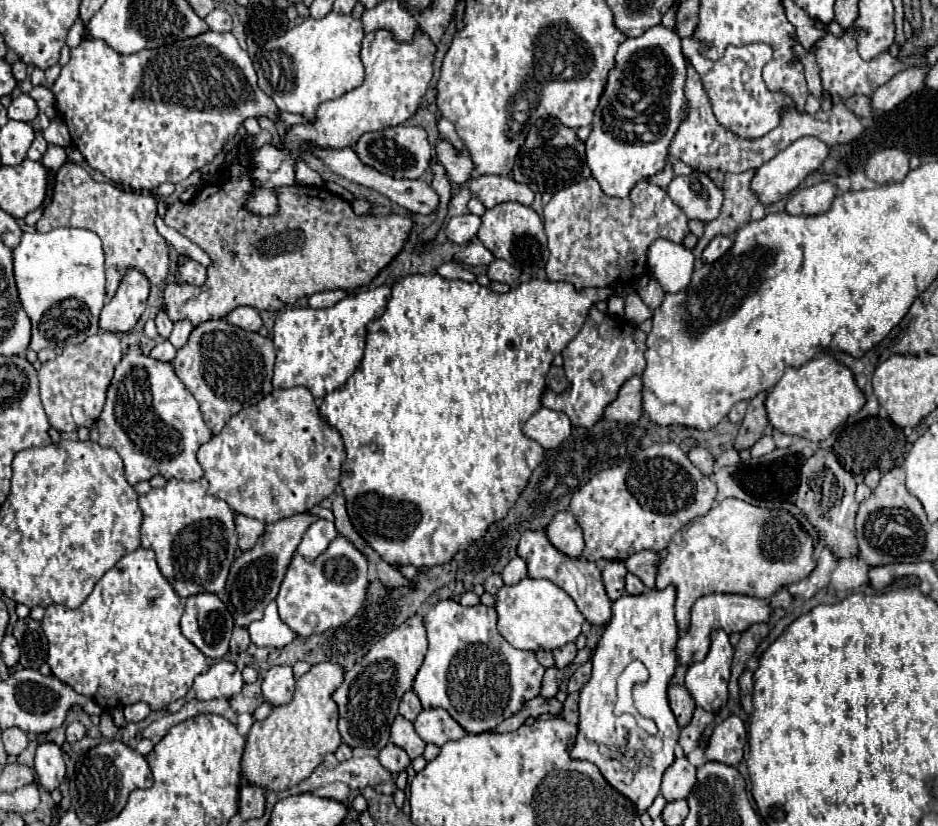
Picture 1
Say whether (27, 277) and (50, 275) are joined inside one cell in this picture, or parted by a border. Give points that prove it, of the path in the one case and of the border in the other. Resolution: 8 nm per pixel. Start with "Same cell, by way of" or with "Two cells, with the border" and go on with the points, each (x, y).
Same cell, by way of (38, 274)

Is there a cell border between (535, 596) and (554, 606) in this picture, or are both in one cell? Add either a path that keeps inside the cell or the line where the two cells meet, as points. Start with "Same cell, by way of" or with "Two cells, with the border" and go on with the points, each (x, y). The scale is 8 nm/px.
Same cell, by way of (541, 606)

